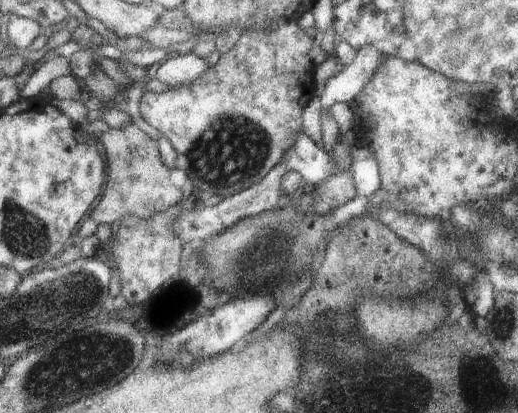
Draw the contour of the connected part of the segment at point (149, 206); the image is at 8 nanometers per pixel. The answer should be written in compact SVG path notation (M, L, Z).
M131 123L124 129L110 128L98 137L110 163L105 194L101 195L101 202L89 214L89 219L96 225L110 225L125 215L148 219L154 214L169 211L171 207L183 205L183 192L171 182L171 169L163 162L160 144L141 128Z

